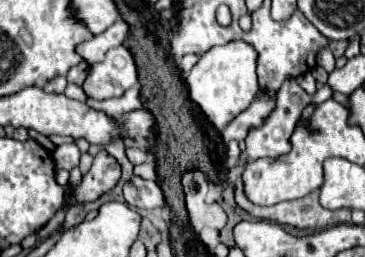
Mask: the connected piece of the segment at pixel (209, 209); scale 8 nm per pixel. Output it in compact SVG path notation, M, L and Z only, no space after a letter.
M187 170L181 174L181 186L185 192L185 208L189 214L191 230L199 236L205 226L221 230L227 222L227 214L219 202L209 202L209 174L201 170Z

